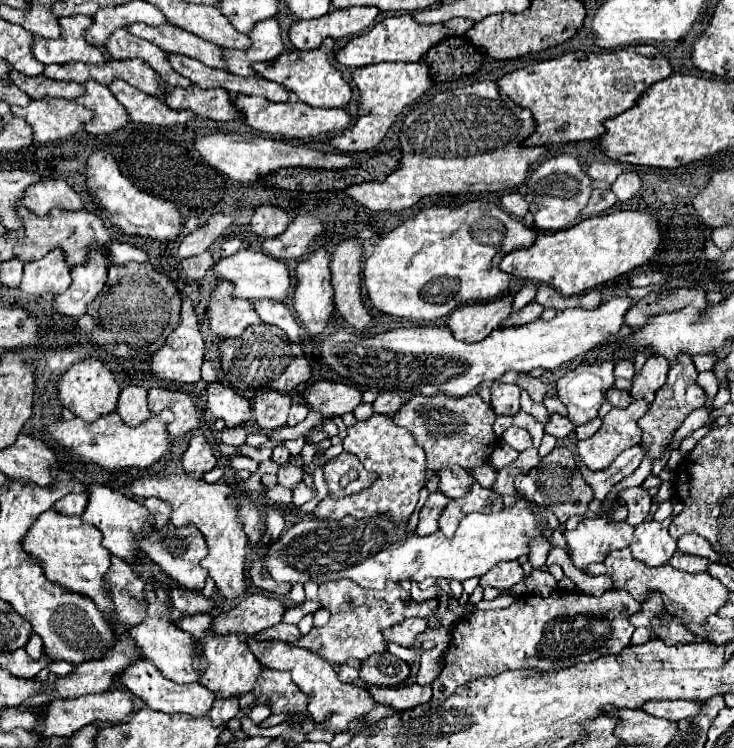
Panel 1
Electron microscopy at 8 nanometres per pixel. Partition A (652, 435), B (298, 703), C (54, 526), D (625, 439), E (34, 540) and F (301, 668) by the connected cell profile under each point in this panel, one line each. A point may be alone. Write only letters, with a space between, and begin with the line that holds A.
A
B
C E
D
F

